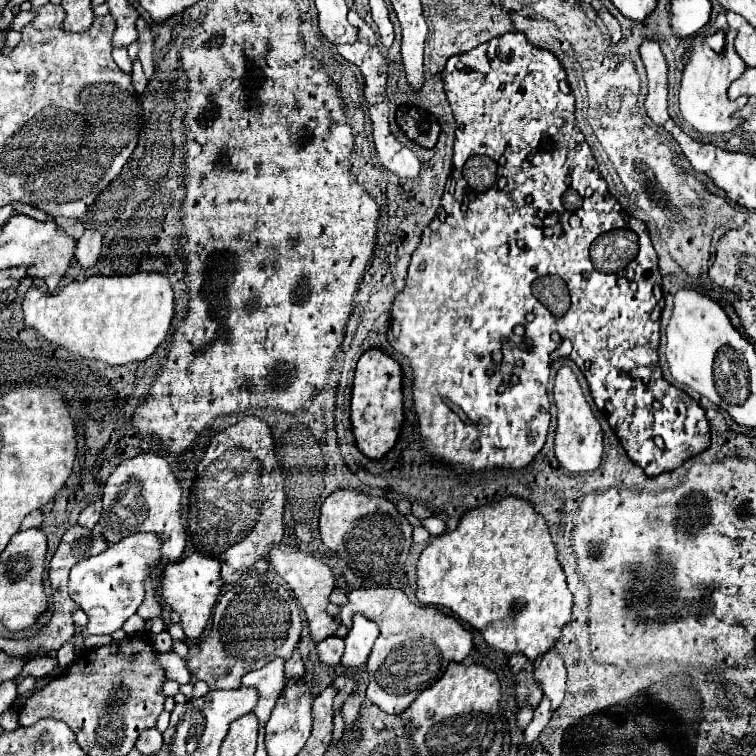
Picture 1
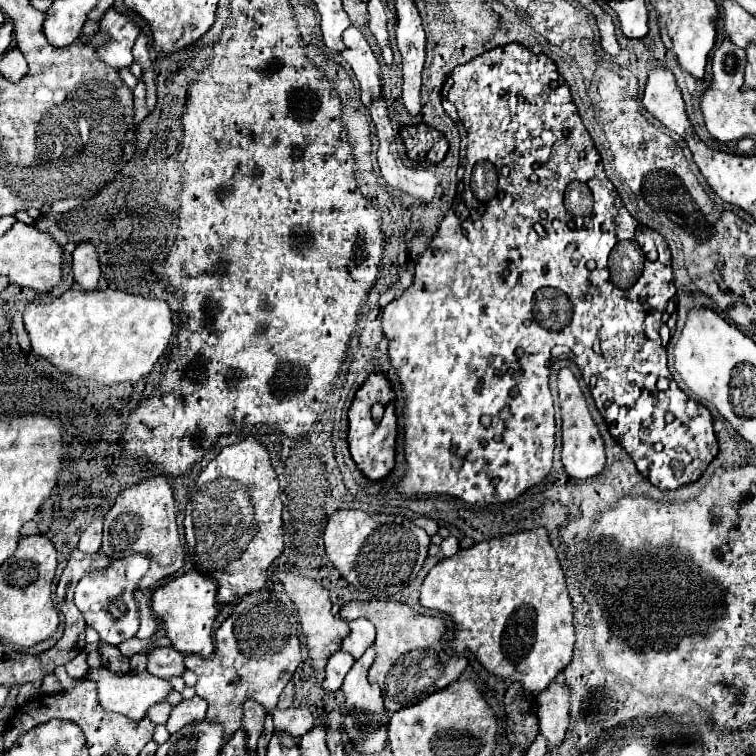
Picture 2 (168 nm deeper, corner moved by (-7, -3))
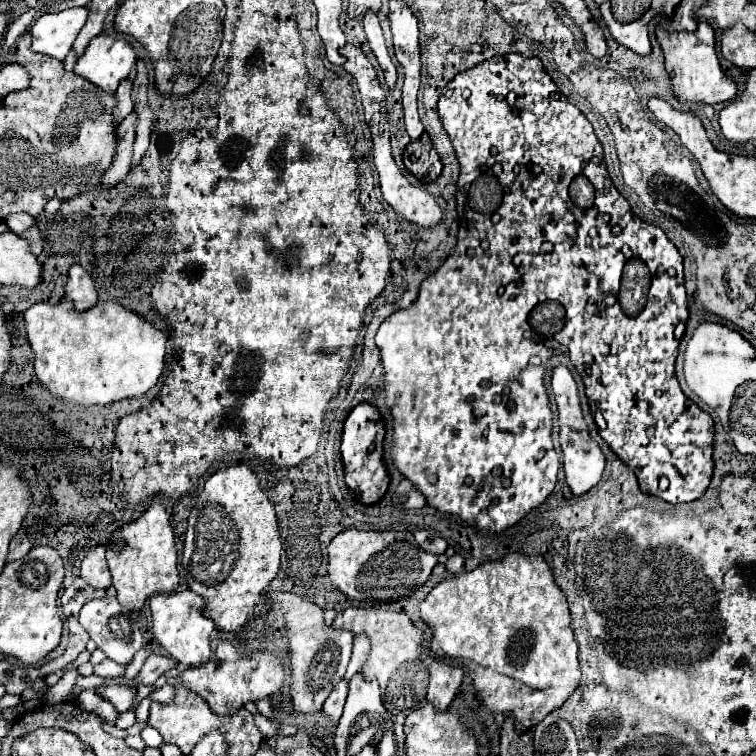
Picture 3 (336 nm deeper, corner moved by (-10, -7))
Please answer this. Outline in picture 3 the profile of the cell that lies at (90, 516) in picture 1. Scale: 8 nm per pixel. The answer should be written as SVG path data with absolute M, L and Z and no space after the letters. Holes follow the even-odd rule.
M100 545L96 547L90 555L86 555L82 569L80 569L80 577L94 589L108 589L112 585L112 575L110 569L106 565L106 557L104 557L106 549Z

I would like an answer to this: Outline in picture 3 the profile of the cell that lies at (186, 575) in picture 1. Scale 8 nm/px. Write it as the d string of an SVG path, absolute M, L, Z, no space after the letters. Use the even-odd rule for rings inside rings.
M186 589L170 595L150 597L152 615L152 635L164 647L164 651L186 667L198 667L210 659L210 635L214 631L214 621L202 615L204 601L194 591Z

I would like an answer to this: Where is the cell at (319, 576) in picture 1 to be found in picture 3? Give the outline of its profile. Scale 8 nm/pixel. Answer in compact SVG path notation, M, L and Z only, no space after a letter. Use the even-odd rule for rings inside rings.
M274 593L272 599L280 605L284 615L284 631L288 637L288 655L290 655L290 669L292 669L292 685L290 685L290 699L294 711L298 713L318 713L336 687L336 683L344 677L350 653L352 653L352 639L350 631L330 629L324 623L324 609L292 595L292 593Z

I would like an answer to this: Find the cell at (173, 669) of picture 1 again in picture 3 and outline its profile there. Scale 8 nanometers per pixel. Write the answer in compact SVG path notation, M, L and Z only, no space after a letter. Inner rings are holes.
M150 655L140 673L134 677L132 681L132 689L136 689L136 685L152 685L160 675L164 675L168 669L172 667L172 659L170 657L162 657L162 655Z

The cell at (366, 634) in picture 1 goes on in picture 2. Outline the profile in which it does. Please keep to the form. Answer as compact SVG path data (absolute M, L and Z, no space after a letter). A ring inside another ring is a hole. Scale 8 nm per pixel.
M371 643L367 647L367 651L355 661L355 665L347 673L347 677L343 681L343 687L341 687L343 693L345 693L343 727L349 733L349 739L355 745L355 749L361 751L361 753L375 753L375 751L383 749L383 745L387 741L387 723L389 723L389 717L391 717L391 713L383 707L379 687L373 687L367 681L367 671L369 671L373 661L375 661L375 643Z

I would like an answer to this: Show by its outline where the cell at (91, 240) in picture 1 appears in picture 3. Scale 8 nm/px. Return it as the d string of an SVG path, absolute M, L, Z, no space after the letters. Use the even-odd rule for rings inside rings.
M74 263L68 271L68 283L66 283L66 295L68 301L74 303L74 309L86 311L96 305L96 289L92 277L84 271L82 265Z

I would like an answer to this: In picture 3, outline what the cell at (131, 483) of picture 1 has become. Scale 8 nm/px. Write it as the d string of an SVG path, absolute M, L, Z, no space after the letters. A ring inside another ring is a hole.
M152 503L142 517L114 531L106 545L106 559L114 579L112 585L118 591L118 601L128 611L140 611L156 593L172 593L180 583L180 573L174 533L166 509L160 503Z

